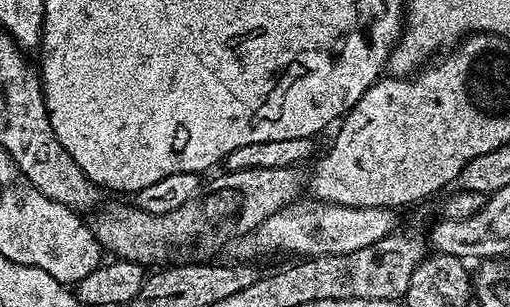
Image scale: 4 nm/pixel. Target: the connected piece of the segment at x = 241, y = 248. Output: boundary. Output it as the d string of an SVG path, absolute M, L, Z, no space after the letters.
M309 201L304 205L291 204L260 221L246 235L239 235L233 240L235 256L246 257L249 251L264 255L268 251L291 251L294 257L311 255L339 255L340 253L356 253L356 249L368 249L368 245L376 245L384 237L394 234L399 226L393 210L388 207L345 207L335 203L319 203Z

